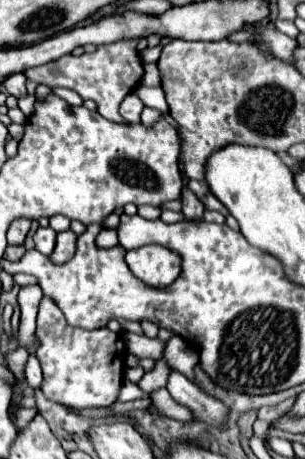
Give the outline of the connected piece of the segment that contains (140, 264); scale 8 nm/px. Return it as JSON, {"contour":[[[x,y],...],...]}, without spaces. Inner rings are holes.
{"contour":[[[147,244],[135,250],[127,250],[125,256],[131,272],[147,286],[165,288],[171,286],[181,274],[181,260],[169,248]]]}

